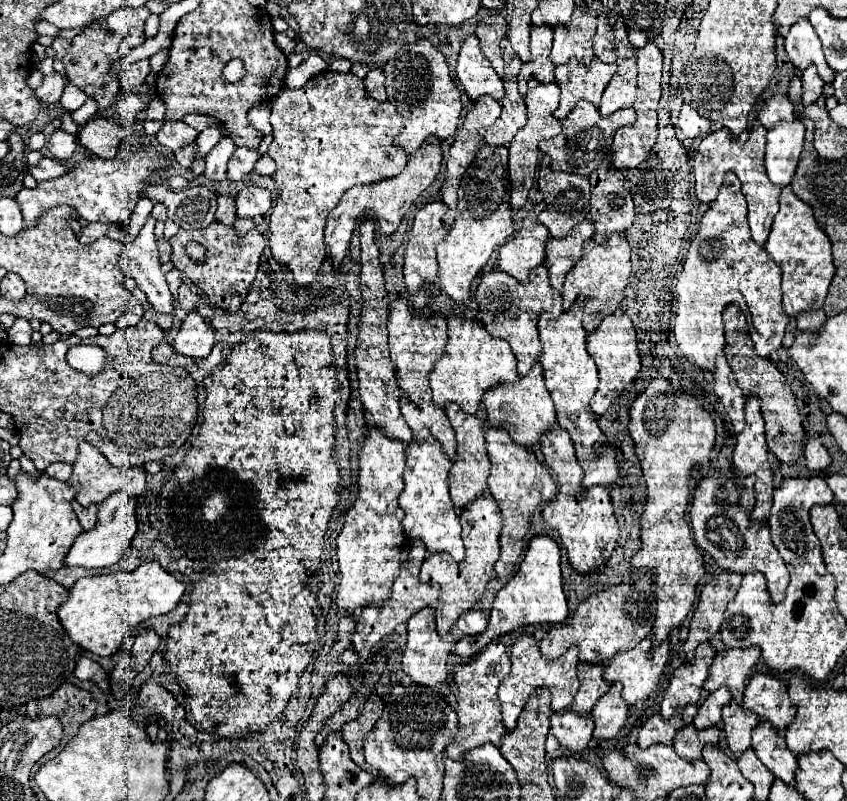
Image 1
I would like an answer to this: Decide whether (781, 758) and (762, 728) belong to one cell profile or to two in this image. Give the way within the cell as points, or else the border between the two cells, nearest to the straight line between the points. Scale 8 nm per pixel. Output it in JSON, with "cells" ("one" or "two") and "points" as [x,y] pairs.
{"cells":"one","points":[[776,763],[767,760],[769,746]]}

